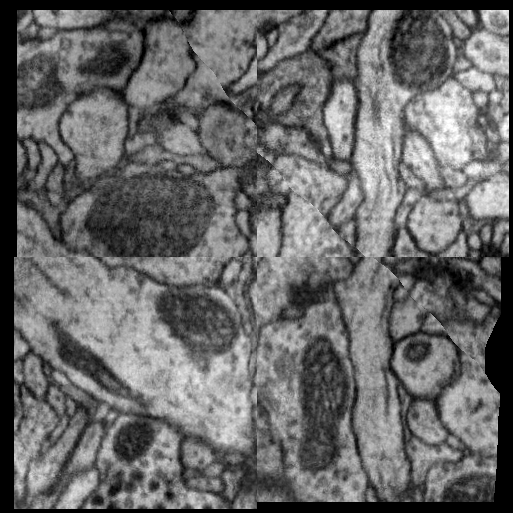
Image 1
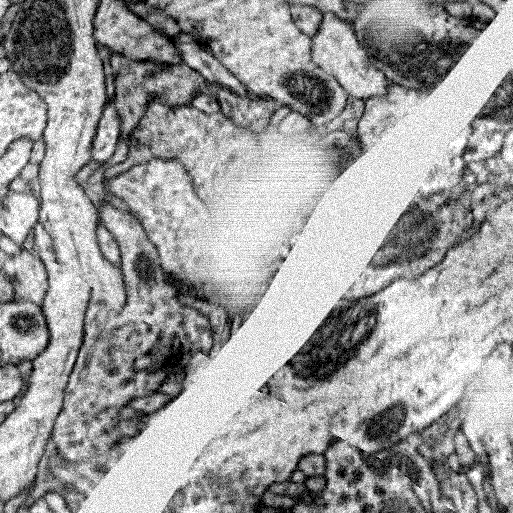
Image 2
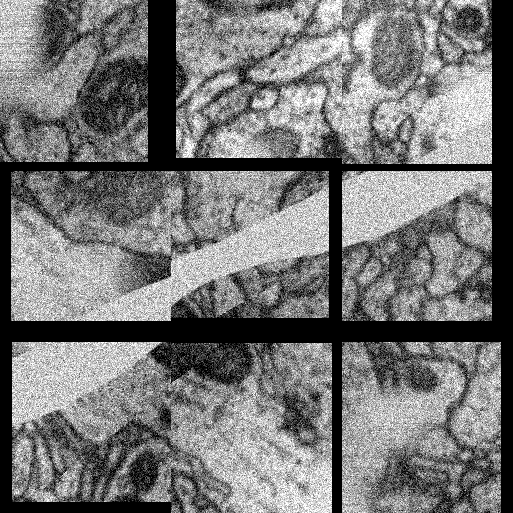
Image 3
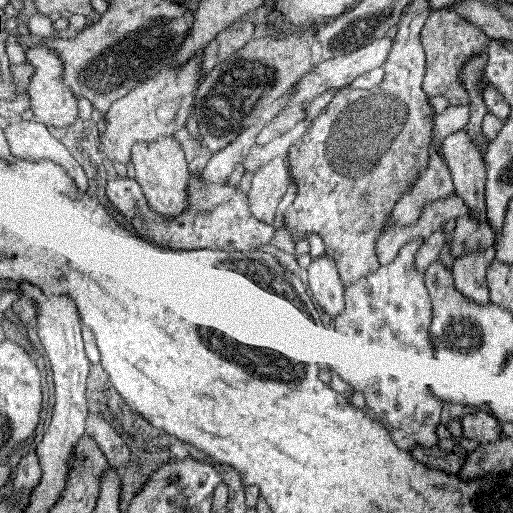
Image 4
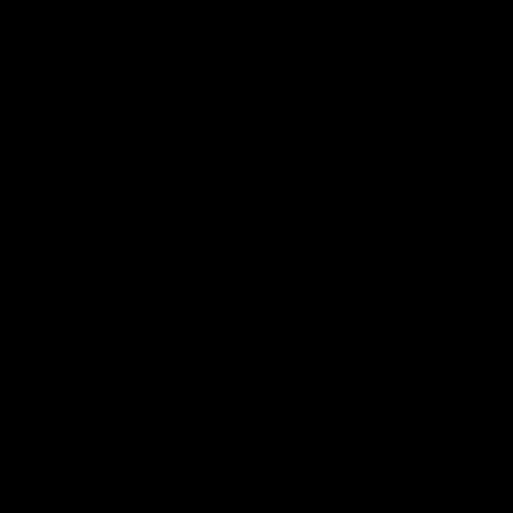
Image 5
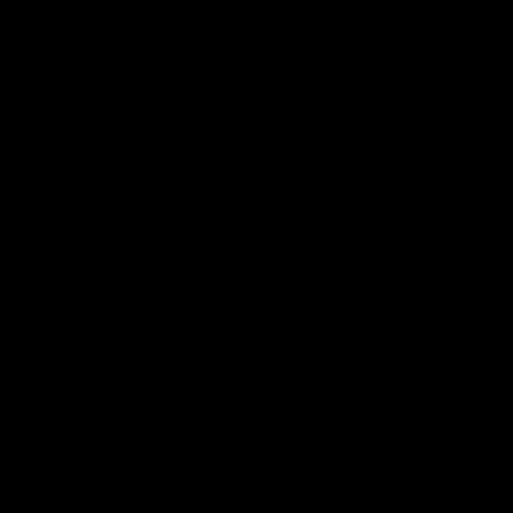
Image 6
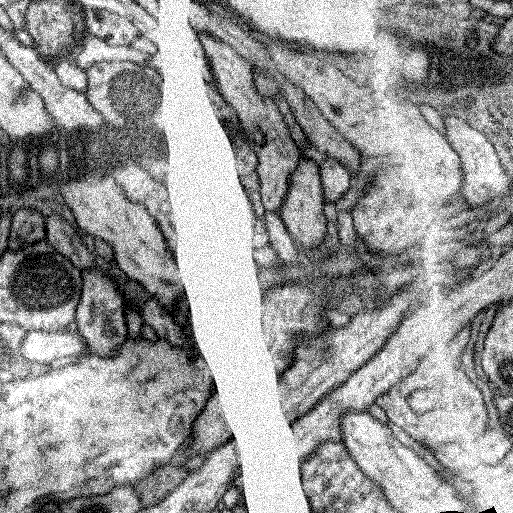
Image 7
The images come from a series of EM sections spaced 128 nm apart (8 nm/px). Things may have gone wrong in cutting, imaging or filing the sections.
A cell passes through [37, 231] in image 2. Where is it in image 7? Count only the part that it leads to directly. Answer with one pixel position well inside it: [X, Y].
[63, 237]

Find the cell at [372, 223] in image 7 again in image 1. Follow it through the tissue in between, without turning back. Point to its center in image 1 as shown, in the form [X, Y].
[95, 127]

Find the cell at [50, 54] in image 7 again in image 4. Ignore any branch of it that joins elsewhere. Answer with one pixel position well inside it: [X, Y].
[450, 41]

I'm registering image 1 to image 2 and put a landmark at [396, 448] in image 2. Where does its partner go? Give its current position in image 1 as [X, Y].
[129, 429]

